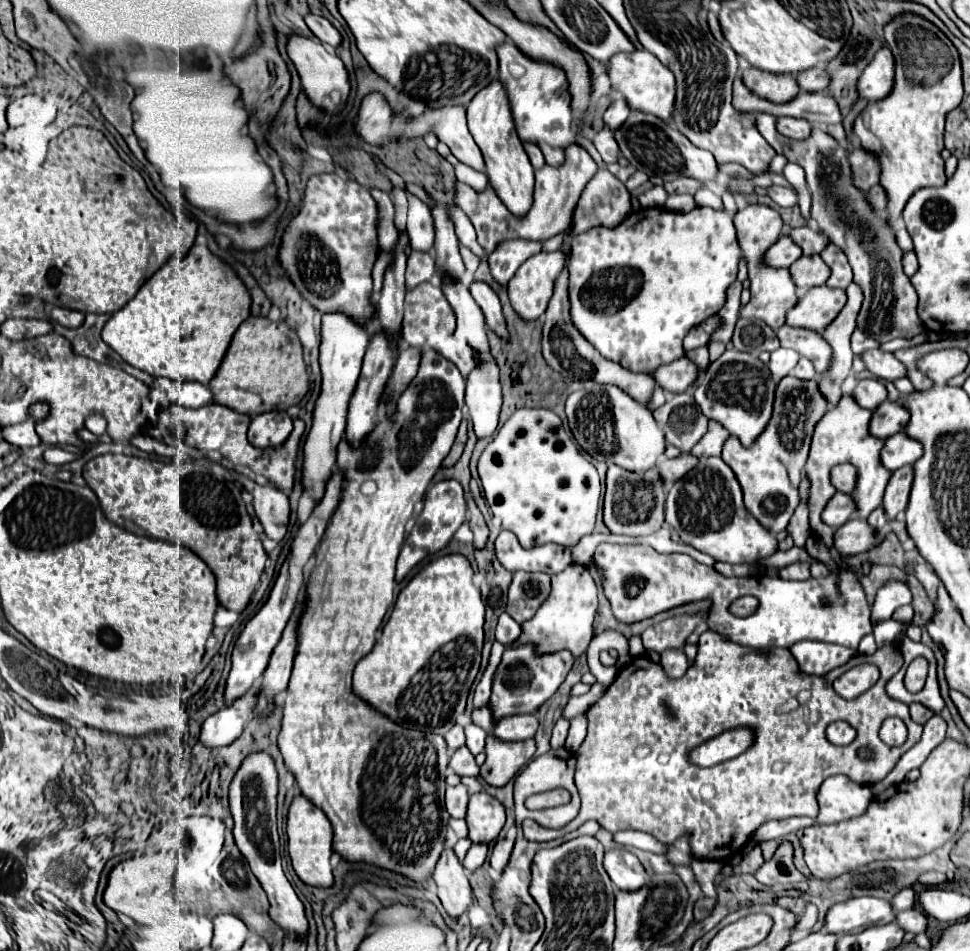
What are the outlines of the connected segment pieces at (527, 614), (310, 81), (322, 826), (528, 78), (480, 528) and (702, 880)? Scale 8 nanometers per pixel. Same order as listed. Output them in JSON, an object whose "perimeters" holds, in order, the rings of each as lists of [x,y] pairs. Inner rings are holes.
{"perimeters":[[[[517,571],[513,575],[507,599],[507,613],[523,623],[535,615],[539,605],[549,595],[549,575],[547,573],[527,573]]],[[[301,35],[289,37],[287,55],[295,65],[299,77],[301,77],[303,91],[307,93],[311,103],[315,103],[317,107],[321,107],[329,113],[337,113],[345,105],[345,99],[349,95],[349,89],[351,89],[349,87],[349,75],[347,75],[343,61],[337,55],[327,53],[319,39],[309,39],[309,37],[301,37]]],[[[297,795],[291,803],[289,815],[287,815],[287,853],[291,857],[291,865],[297,873],[297,877],[311,887],[319,887],[319,889],[327,889],[333,885],[333,873],[331,873],[331,841],[333,841],[333,829],[329,819],[325,817],[325,813],[321,813],[321,809],[317,809],[315,805],[311,805],[311,801],[307,801],[303,795]]],[[[505,41],[497,47],[499,55],[499,77],[505,83],[509,93],[513,119],[517,133],[523,141],[531,143],[547,143],[551,147],[567,147],[573,143],[581,145],[587,150],[597,165],[603,166],[603,160],[593,143],[579,135],[571,127],[571,107],[569,107],[569,93],[567,93],[567,77],[559,67],[549,63],[539,63],[525,57],[511,41]]],[[[473,499],[467,501],[467,507],[469,507],[469,527],[471,527],[473,535],[475,535],[475,545],[485,547],[485,541],[489,537],[489,529],[487,529],[487,525],[483,521],[483,515],[481,515],[481,511],[475,505]]],[[[697,861],[697,863],[699,865],[691,865],[691,869],[697,875],[703,897],[713,897],[715,899],[717,893],[715,893],[715,887],[713,887],[713,879],[721,871],[721,865],[719,863],[709,863],[709,861]]]]}

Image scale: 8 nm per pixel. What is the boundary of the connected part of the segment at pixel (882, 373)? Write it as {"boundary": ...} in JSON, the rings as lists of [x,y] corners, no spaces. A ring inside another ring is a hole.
{"boundary":[[[871,349],[867,351],[863,357],[861,357],[867,365],[867,369],[879,377],[879,379],[885,379],[885,381],[895,381],[895,379],[901,379],[901,377],[907,377],[907,367],[895,359],[891,353],[883,353],[879,349]]]}

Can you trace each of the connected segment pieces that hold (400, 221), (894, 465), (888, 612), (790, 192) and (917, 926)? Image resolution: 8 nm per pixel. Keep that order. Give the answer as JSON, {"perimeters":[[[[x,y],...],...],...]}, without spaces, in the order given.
{"perimeters":[[[[391,189],[391,199],[395,203],[395,227],[403,233],[407,223],[407,195],[403,189]]],[[[905,431],[885,439],[881,461],[887,469],[899,469],[903,465],[913,465],[923,455],[923,445],[911,439]]],[[[889,579],[885,585],[877,591],[875,603],[873,603],[873,619],[889,619],[897,607],[909,605],[913,601],[913,593],[905,581],[899,579]]],[[[773,185],[771,189],[767,189],[767,193],[781,207],[793,207],[793,205],[797,205],[797,193],[791,187],[775,187]]],[[[911,909],[911,911],[903,911],[903,913],[897,913],[897,923],[903,925],[905,931],[911,931],[911,933],[925,933],[927,931],[927,917],[923,913],[919,913],[917,909]]]]}

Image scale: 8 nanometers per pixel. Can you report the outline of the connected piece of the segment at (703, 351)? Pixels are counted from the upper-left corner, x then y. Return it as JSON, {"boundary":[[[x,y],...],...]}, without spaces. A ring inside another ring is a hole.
{"boundary":[[[707,345],[697,347],[697,349],[691,349],[691,351],[687,353],[687,357],[689,357],[695,365],[699,365],[699,369],[707,369],[707,363],[709,363],[709,351],[707,351]]]}

